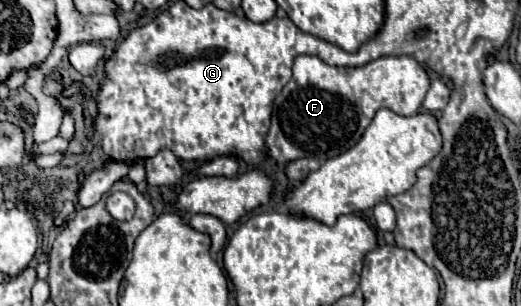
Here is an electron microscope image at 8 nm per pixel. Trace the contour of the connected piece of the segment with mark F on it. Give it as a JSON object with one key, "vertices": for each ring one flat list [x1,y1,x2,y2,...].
{"vertices":[[298,55,292,65,292,79,284,85,284,89,278,93,274,101,272,111,272,125,266,135,266,155,282,165,288,165,292,159,302,157,314,157,320,163,342,155,350,147,358,143,364,129,370,125,374,113,382,107,388,107,400,115,414,115,420,111,422,101,430,87,430,77,426,69,412,57,380,57,376,61,370,61,362,67,334,67,324,63,322,59,314,55]]}

